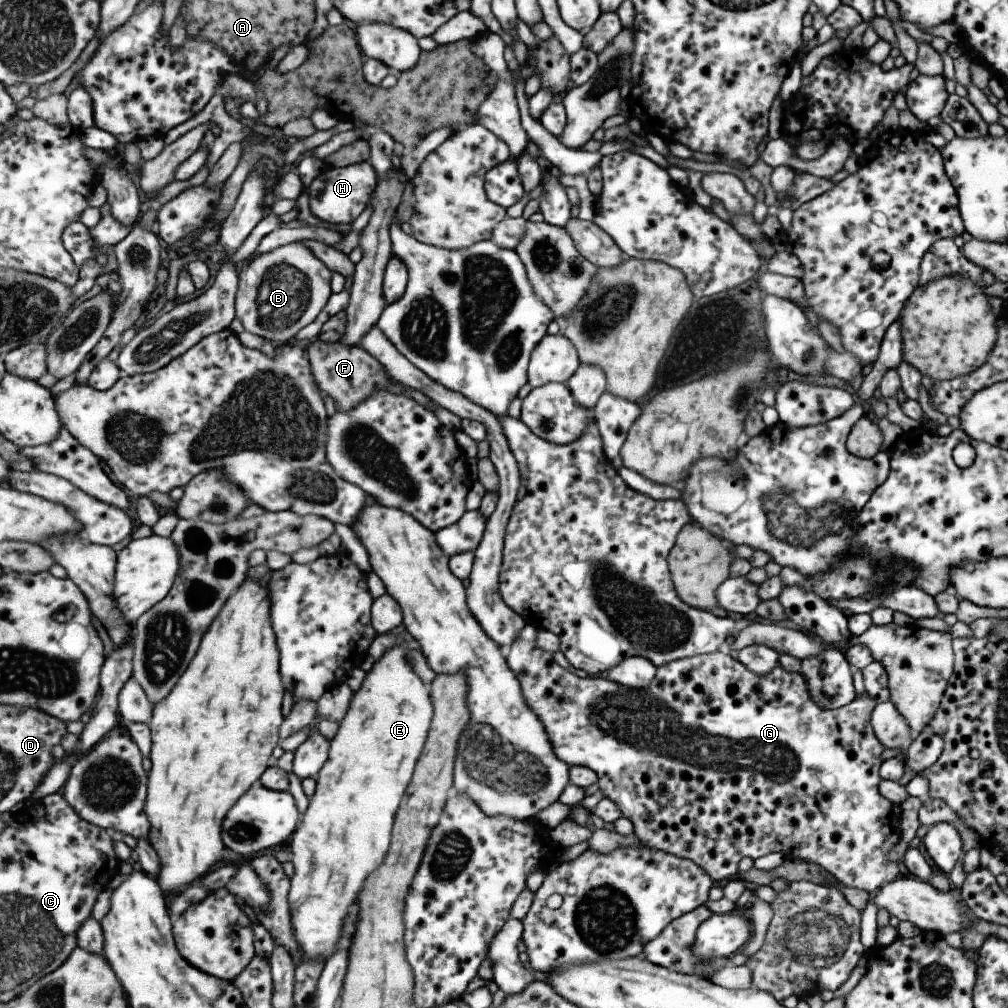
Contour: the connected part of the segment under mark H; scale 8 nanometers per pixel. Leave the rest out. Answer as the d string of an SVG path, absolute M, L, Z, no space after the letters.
M371 161L347 167L328 166L310 187L311 212L325 223L352 224L365 212L378 185L377 170Z

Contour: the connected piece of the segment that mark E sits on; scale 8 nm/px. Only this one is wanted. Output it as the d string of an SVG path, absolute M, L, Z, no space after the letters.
M403 646L389 648L383 658L374 662L360 689L351 697L348 711L330 742L329 761L317 777L317 792L309 798L310 805L289 844L294 866L289 896L291 924L306 960L318 957L326 961L335 954L347 914L359 910L355 902L367 884L365 880L383 864L391 848L395 814L426 749L434 718L432 684L425 684L417 676L407 660L407 651Z

